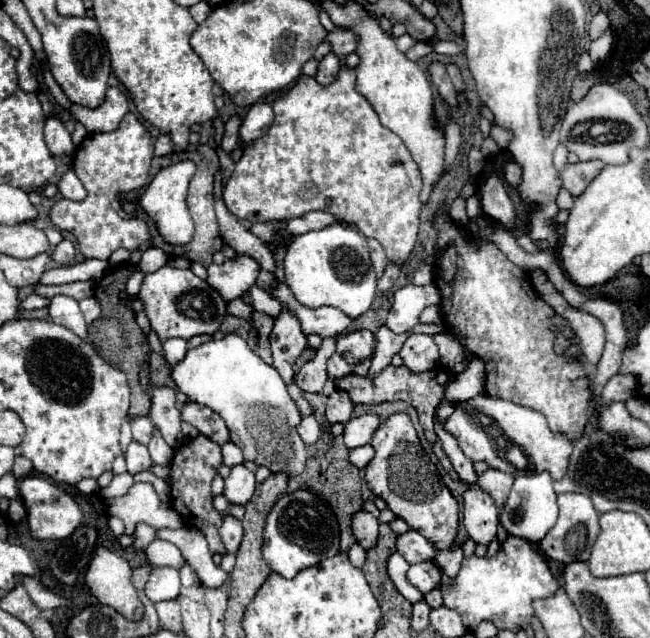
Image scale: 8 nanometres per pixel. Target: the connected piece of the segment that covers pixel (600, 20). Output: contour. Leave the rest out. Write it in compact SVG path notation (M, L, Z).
M597 12L597 14L593 16L591 24L589 24L589 36L591 36L591 40L599 38L607 28L609 28L609 18L607 18L607 14L605 14L605 12Z

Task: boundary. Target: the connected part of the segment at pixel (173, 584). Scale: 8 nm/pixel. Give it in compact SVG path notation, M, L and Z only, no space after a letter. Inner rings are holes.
M153 568L151 576L145 584L145 596L151 602L171 600L179 596L179 572L175 568Z

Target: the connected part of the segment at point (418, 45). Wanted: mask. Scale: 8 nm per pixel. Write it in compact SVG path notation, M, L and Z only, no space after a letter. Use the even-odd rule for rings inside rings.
M415 42L415 44L409 48L407 58L415 62L415 60L419 60L421 56L429 54L429 52L433 52L433 42Z

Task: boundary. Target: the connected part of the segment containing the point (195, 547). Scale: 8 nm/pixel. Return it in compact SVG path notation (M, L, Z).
M183 526L179 530L161 528L161 530L157 530L157 536L161 540L175 544L181 550L183 558L189 562L189 566L195 570L197 578L205 586L217 588L227 580L227 572L223 572L219 566L213 564L207 540L193 526Z

